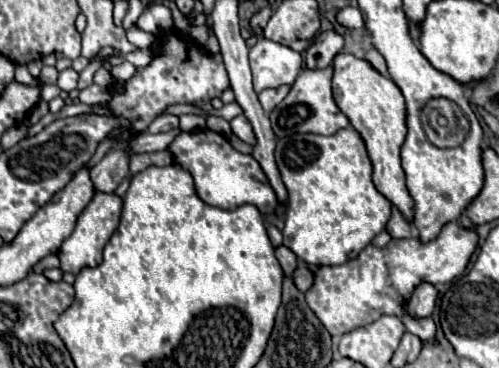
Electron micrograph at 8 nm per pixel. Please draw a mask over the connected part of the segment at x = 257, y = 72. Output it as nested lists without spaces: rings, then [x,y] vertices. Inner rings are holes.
[[[262,38],[250,48],[250,70],[256,92],[278,88],[296,80],[302,70],[302,56],[284,44]]]

